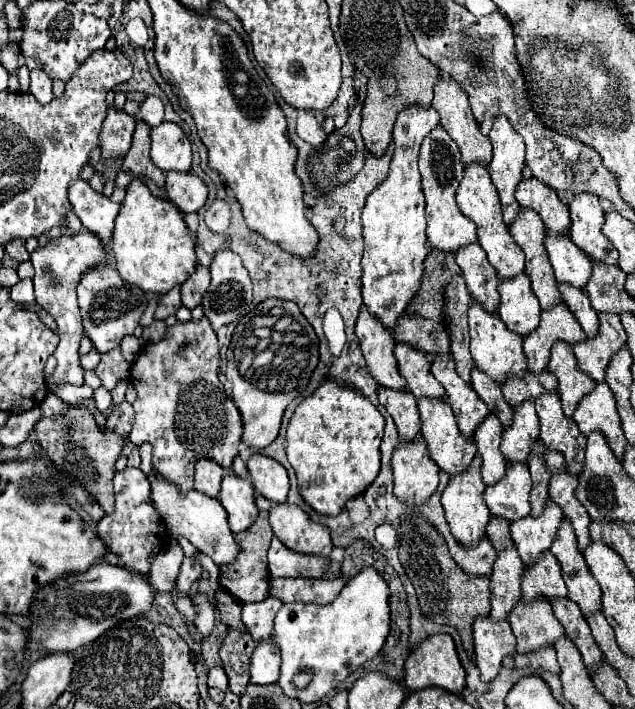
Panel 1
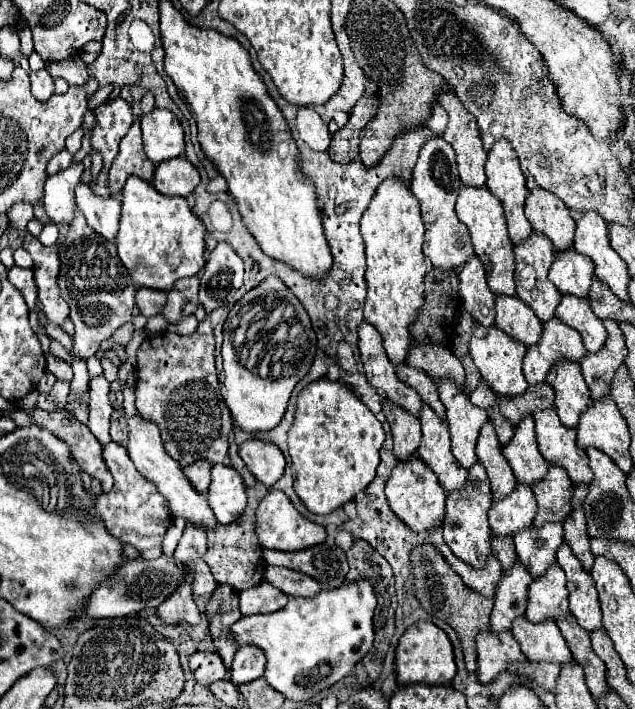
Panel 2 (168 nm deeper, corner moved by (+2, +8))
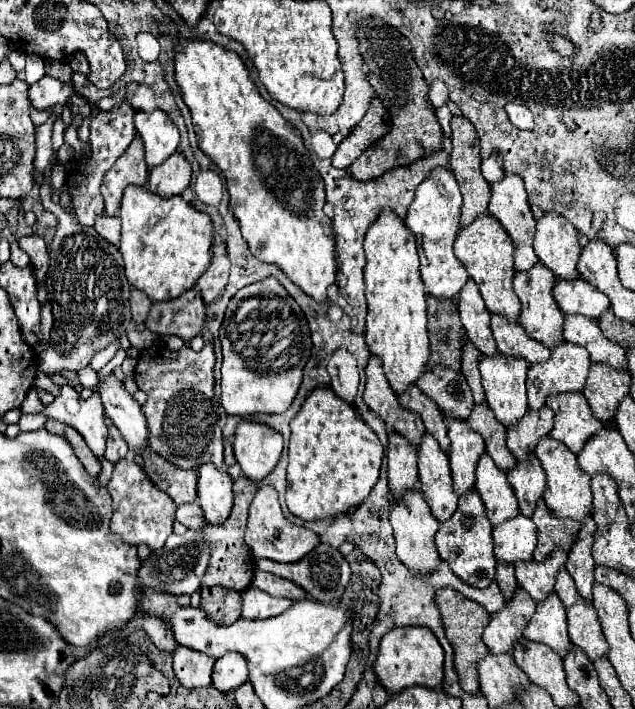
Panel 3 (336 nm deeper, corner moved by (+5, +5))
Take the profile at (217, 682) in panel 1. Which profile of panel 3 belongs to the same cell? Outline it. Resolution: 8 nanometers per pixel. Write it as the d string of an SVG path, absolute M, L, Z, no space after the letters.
M177 647L173 651L173 673L183 687L197 689L211 685L211 669L215 659L187 647Z

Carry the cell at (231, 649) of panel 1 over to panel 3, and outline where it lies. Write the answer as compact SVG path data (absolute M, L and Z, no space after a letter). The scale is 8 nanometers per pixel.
M201 587L201 607L215 623L233 623L241 617L241 593L225 587Z

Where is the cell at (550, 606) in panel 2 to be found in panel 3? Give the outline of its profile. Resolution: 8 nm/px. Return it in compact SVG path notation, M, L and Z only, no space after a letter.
M551 593L543 603L537 605L537 611L523 635L529 641L553 647L553 651L559 653L561 659L569 653L571 641L567 635L567 615L561 599L555 593Z

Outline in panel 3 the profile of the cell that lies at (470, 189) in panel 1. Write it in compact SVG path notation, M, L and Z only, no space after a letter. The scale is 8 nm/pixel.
M485 215L475 219L475 223L471 223L469 227L463 227L455 241L455 257L459 257L459 261L469 271L469 277L477 283L485 305L489 307L489 313L503 315L509 321L519 321L517 317L521 311L521 303L513 291L513 243L501 223L495 221L491 215Z

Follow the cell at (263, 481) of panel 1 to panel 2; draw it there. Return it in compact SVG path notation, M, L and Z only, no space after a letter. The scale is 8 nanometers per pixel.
M248 440L240 446L240 458L246 462L248 470L256 476L258 482L266 484L268 488L274 486L286 468L284 454L278 446L262 440Z

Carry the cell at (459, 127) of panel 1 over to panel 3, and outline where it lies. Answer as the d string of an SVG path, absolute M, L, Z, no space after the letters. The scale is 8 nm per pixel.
M453 117L451 129L453 129L453 135L451 135L453 151L451 151L451 157L449 157L449 169L453 171L453 175L455 175L455 179L461 187L461 195L463 195L461 227L467 227L469 223L475 221L475 217L487 215L491 189L489 189L489 183L485 181L485 177L481 175L481 155L479 155L479 139L477 139L475 127L465 117Z

